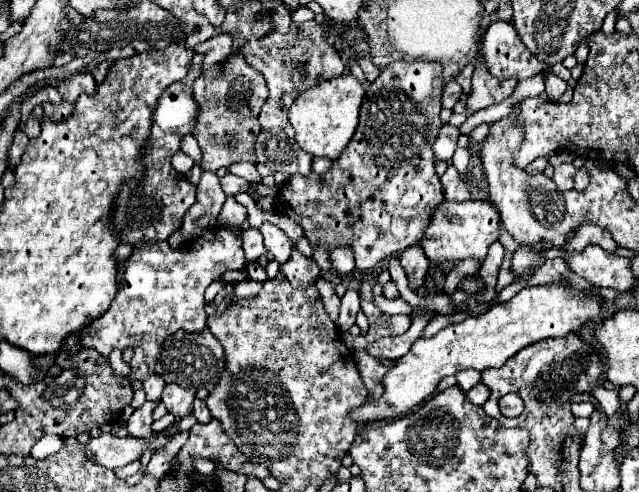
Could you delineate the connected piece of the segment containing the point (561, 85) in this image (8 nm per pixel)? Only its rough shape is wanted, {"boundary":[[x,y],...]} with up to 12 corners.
{"boundary":[[556,75],[546,77],[550,101],[558,101],[568,83]]}

